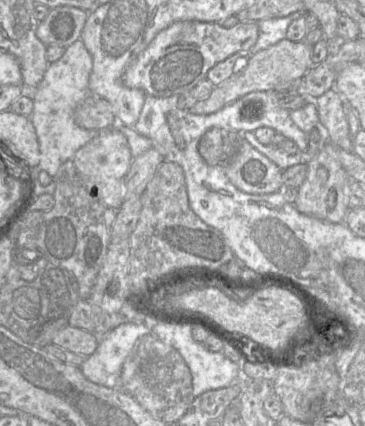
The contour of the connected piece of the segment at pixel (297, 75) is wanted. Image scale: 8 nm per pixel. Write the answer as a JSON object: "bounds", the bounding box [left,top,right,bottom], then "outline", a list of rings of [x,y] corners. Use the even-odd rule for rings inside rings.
{"bounds":[189,39,313,115],"outline":[[[283,39],[264,50],[252,54],[242,72],[234,74],[227,80],[215,85],[210,96],[207,99],[197,101],[189,109],[189,112],[196,115],[208,115],[217,112],[248,93],[258,91],[283,92],[291,89],[313,67],[311,60],[312,46],[304,41],[294,42]]]}

